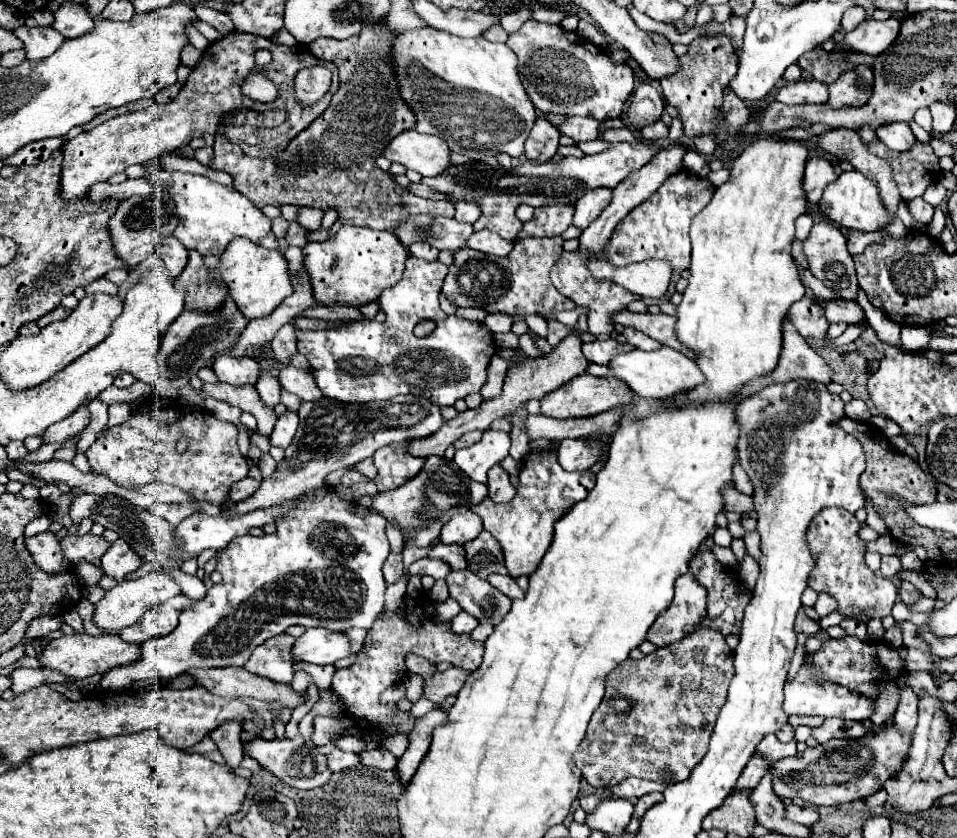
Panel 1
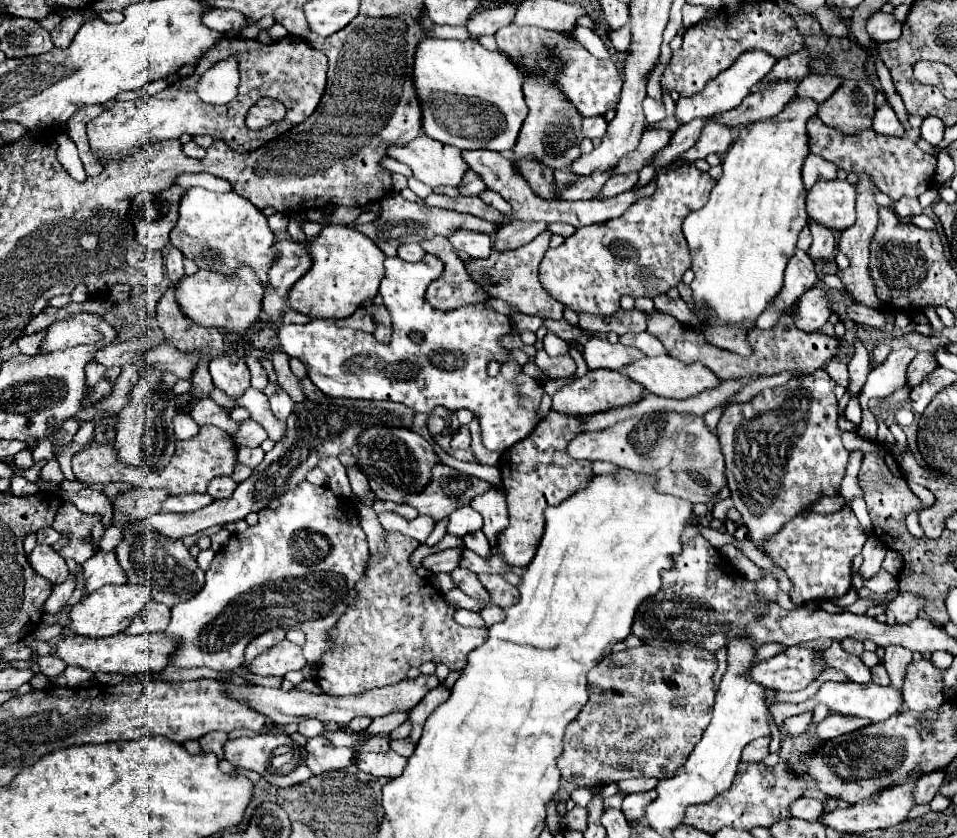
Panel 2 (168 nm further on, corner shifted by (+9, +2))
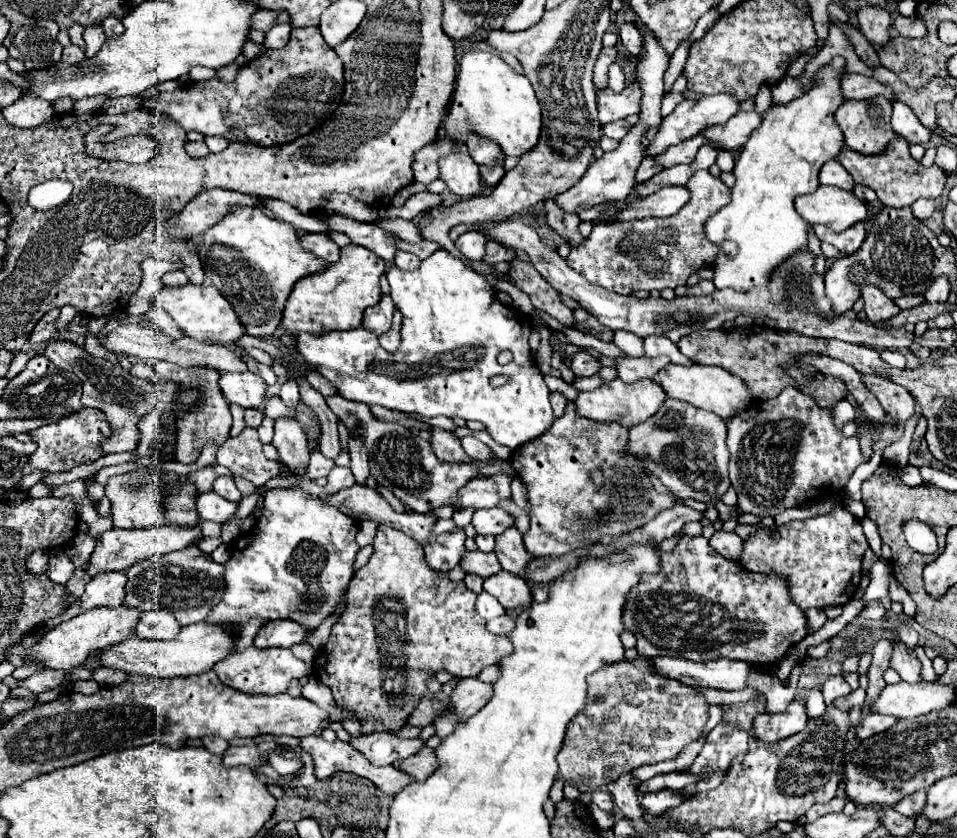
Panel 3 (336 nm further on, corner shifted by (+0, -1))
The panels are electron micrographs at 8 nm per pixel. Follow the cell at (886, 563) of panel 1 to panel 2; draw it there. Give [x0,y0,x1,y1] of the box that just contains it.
[866,569,898,595]

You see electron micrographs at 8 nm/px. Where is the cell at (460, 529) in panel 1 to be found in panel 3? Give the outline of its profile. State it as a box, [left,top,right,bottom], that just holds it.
[471,508,513,536]

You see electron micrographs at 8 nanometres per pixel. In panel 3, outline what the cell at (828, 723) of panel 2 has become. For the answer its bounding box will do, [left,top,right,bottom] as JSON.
[855,714,897,740]

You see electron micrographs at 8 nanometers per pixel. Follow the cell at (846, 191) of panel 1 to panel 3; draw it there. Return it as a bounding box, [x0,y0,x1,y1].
[795,186,867,232]

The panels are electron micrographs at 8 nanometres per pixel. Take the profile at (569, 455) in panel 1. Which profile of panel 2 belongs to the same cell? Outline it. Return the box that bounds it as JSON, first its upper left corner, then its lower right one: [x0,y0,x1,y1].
[568,413,726,503]

